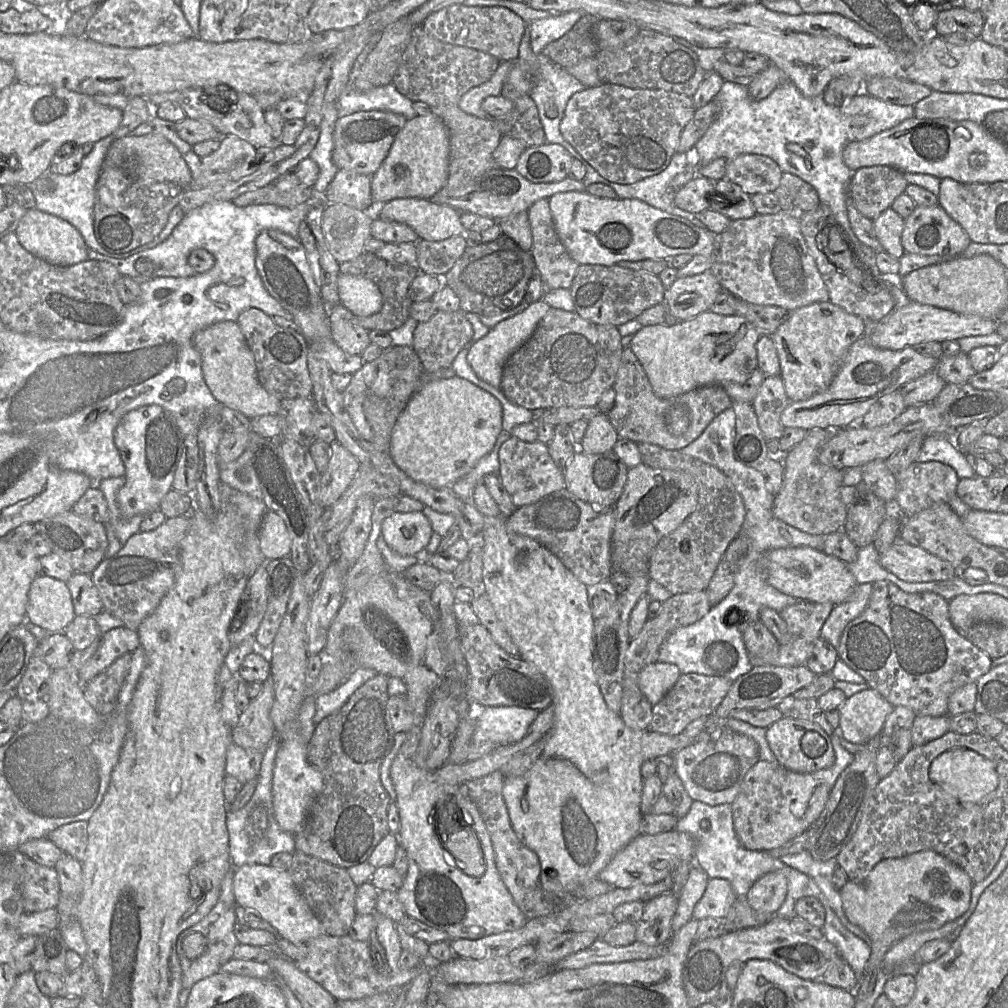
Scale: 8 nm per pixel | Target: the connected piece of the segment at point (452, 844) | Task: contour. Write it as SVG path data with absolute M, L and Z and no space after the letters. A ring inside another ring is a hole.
M469 830L442 831L441 839L461 871L469 876L480 876L485 871L483 853Z

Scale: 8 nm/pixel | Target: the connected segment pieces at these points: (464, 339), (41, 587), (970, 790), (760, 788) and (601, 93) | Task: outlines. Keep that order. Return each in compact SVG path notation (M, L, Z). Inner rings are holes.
M461 309L454 312L436 311L426 322L417 324L413 335L413 349L419 356L423 369L428 374L451 367L458 353L471 341L474 331Z
M39 574L29 588L26 621L57 633L63 632L75 617L66 582Z
M964 747L951 749L936 757L931 763L929 777L945 791L966 802L982 800L998 785L998 775L993 763L981 754Z
M758 760L745 774L739 792L731 803L738 840L746 849L755 851L769 852L784 845L817 821L831 789L811 774L794 772L778 763Z
M601 84L571 96L560 123L563 138L605 179L632 184L665 170L677 151L680 136L696 112L692 97L660 89L633 89Z

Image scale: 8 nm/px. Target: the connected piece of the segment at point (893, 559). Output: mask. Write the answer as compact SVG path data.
M901 540L879 555L880 564L906 582L950 580L956 576L951 563Z

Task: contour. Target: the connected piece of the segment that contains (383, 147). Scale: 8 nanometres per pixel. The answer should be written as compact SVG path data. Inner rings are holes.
M370 110L339 117L333 133L332 159L338 169L352 170L372 176L380 167L389 149L407 119L397 113Z

